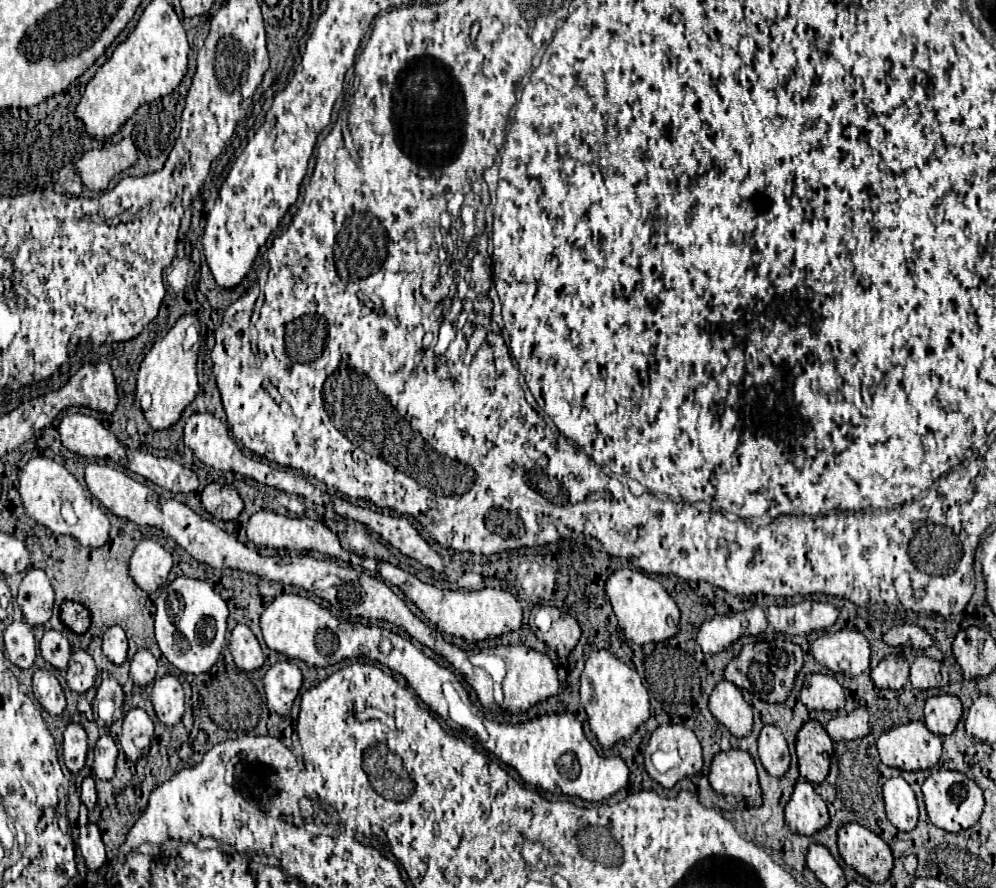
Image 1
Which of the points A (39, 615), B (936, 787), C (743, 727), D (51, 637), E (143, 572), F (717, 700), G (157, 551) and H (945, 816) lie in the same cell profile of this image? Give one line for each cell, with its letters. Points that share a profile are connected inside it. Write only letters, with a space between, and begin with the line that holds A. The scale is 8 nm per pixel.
A
B H
C F
D
E G

